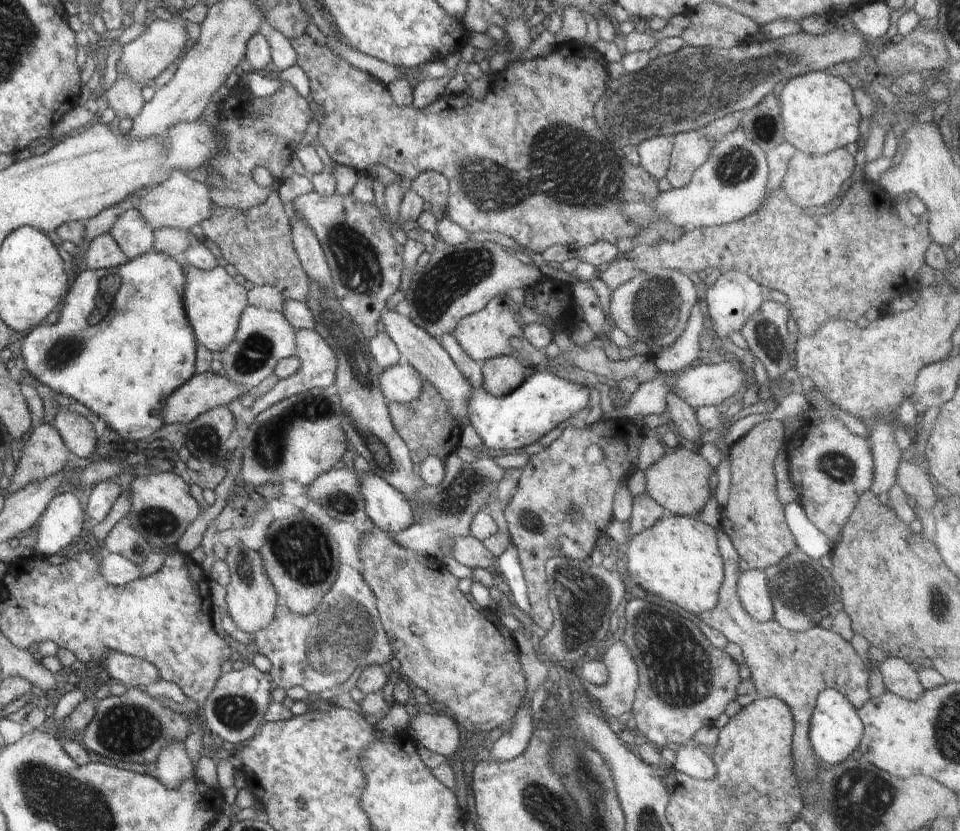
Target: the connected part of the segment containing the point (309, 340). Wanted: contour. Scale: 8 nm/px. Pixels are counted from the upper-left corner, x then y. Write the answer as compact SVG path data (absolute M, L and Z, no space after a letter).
M297 329L295 338L295 356L299 360L299 367L296 373L292 373L283 379L278 379L275 385L259 396L250 408L251 415L255 418L267 408L274 406L278 401L285 398L296 396L313 388L326 389L334 385L338 359L326 340L324 340L314 329Z

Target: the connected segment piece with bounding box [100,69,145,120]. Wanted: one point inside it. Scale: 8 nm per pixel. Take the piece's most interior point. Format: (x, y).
(124, 96)

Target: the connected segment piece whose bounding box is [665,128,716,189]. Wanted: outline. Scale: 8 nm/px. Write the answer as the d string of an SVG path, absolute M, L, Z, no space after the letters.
M704 128L676 133L671 136L673 147L669 158L670 164L667 175L672 188L685 187L693 172L702 166L715 148L715 141L708 140Z

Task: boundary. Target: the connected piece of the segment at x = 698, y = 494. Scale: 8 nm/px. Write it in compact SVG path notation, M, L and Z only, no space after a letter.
M682 446L667 449L660 460L644 471L647 482L645 492L659 504L663 512L697 518L711 498L710 474L713 469L696 450L689 451Z

